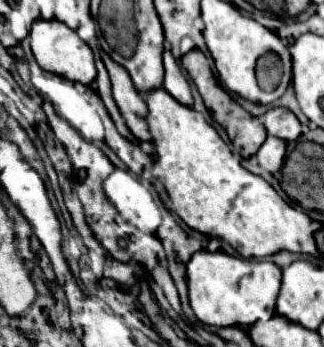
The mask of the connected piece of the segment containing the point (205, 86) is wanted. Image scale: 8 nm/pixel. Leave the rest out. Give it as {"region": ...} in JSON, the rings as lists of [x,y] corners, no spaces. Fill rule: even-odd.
{"region":[[[193,48],[191,52],[187,52],[187,54],[183,56],[181,64],[183,64],[183,68],[189,72],[189,76],[191,76],[191,80],[195,82],[199,94],[203,96],[203,102],[205,102],[207,110],[211,112],[213,120],[215,120],[217,124],[221,124],[223,130],[227,132],[227,136],[229,136],[235,152],[237,152],[241,158],[253,156],[253,154],[259,150],[259,146],[265,142],[265,138],[267,138],[265,126],[259,122],[259,118],[255,118],[255,116],[251,116],[249,112],[245,112],[245,110],[243,110],[235,100],[231,100],[231,96],[219,86],[217,78],[213,76],[213,70],[211,70],[211,66],[209,66],[209,60],[205,58],[205,54],[203,54],[201,50]]]}

